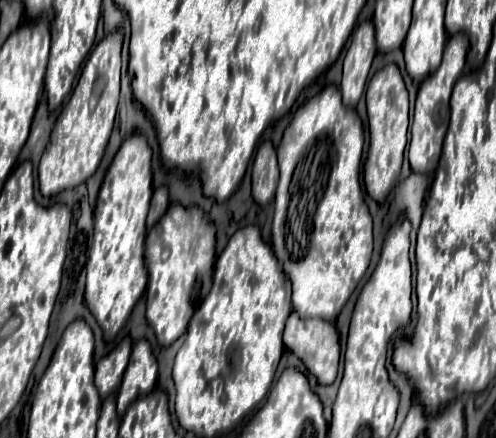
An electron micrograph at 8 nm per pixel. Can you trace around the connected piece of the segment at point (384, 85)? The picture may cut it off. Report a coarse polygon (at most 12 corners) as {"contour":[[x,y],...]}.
{"contour":[[396,64],[366,88],[364,184],[382,202],[396,184],[408,90]]}

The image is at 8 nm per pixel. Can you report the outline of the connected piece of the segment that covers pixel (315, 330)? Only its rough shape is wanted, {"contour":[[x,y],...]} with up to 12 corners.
{"contour":[[294,310],[284,326],[292,350],[320,384],[338,374],[340,338],[322,318]]}

